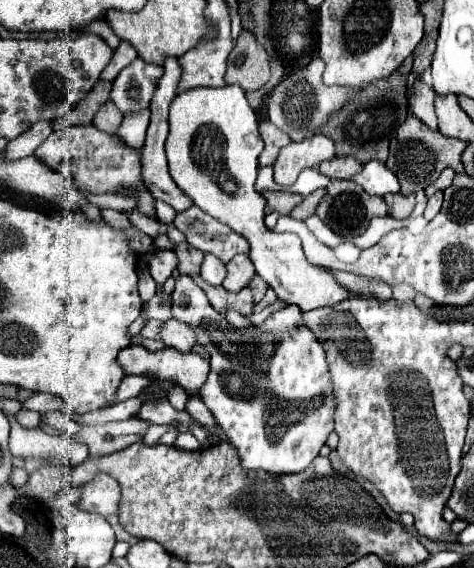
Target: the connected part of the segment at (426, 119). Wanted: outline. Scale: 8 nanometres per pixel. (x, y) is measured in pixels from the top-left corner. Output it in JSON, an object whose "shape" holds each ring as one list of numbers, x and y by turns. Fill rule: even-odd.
{"shape":[[415,81,413,95,409,97,409,107,415,117,419,117,429,129,437,129,435,117,435,91,427,87,423,81]]}

